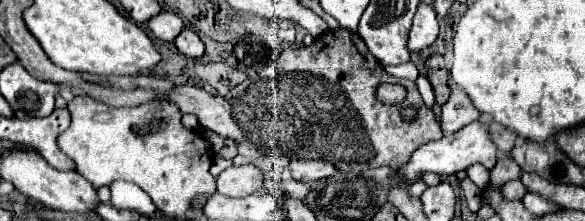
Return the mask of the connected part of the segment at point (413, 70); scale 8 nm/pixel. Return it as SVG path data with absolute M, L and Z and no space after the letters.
M411 62L397 66L391 66L385 64L382 64L382 66L389 74L398 78L416 80L416 78L418 78L418 76L420 75L416 66Z

